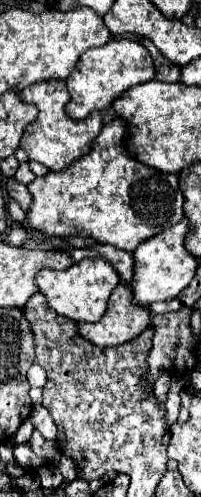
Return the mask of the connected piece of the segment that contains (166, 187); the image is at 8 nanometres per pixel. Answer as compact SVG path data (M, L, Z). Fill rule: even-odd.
M115 118L101 128L87 156L63 172L49 172L27 186L33 196L33 202L25 212L27 218L21 222L27 230L27 238L91 236L99 244L111 244L119 250L133 252L141 242L183 218L183 194L179 190L177 174L159 174L129 158L125 136L127 124Z

